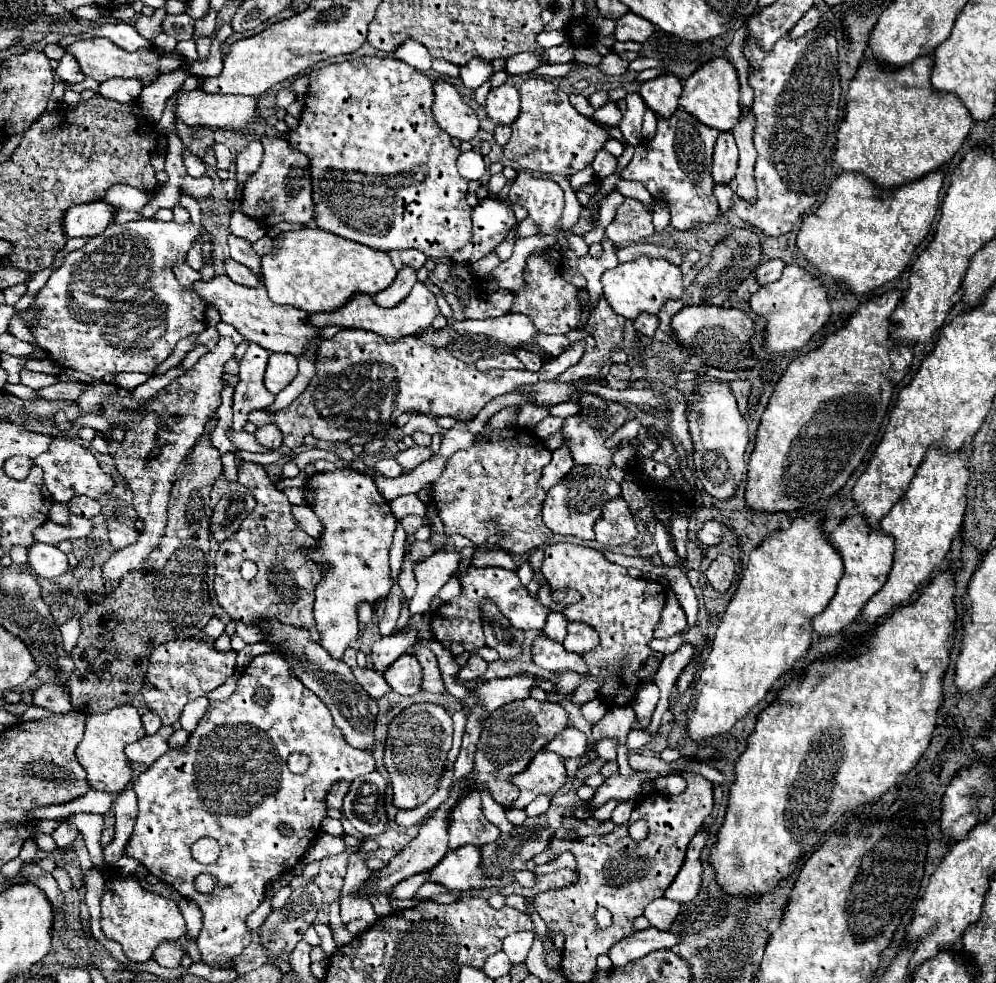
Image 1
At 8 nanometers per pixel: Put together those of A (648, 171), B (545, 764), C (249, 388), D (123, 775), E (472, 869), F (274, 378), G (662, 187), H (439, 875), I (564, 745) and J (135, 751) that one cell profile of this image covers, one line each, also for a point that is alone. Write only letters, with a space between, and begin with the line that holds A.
A G
B
C
D
E H
F
I
J

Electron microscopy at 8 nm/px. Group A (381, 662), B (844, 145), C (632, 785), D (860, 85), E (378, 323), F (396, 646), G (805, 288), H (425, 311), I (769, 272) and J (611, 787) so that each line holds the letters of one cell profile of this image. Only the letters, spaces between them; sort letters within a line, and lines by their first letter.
A F
B D
C J
E H
G
I

